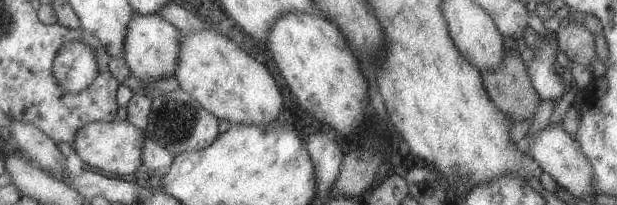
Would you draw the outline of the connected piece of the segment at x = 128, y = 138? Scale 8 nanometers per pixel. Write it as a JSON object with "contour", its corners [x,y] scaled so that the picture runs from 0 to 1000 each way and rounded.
{"contour":[[[204,580],[199,590],[183,585],[177,600],[156,590],[138,605],[122,663],[115,722],[120,722],[120,795],[136,795],[157,820],[173,849],[190,849],[190,859],[206,859],[217,844],[230,810],[230,707],[233,654]]]}

